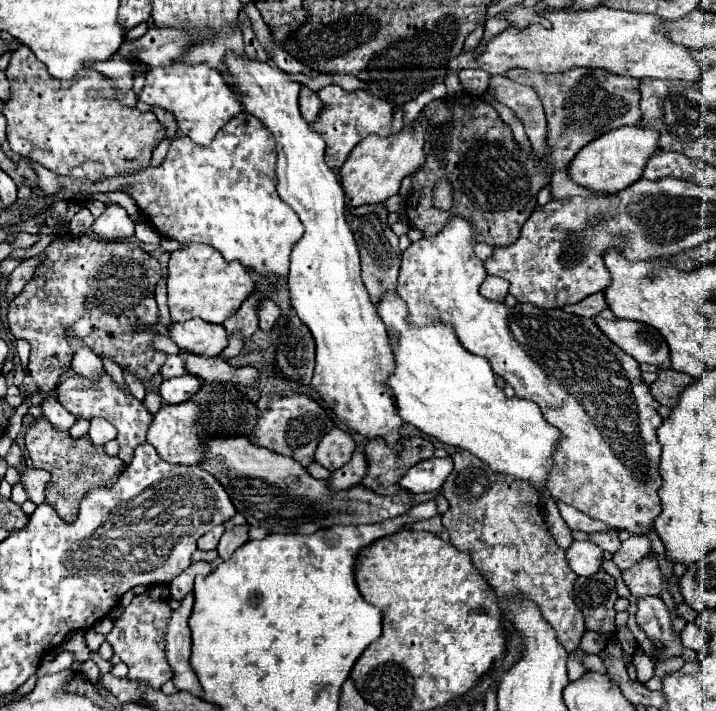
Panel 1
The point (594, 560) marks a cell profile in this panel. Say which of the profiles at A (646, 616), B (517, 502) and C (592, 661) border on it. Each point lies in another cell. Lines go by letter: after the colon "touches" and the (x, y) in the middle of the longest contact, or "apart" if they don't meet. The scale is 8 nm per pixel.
A: apart
B: touches (569, 564)
C: apart

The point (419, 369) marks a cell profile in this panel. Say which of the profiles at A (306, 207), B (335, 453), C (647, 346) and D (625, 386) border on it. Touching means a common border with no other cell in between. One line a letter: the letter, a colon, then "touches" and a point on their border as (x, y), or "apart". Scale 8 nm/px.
A: touches (392, 391)
B: apart
C: apart
D: touches (451, 329)

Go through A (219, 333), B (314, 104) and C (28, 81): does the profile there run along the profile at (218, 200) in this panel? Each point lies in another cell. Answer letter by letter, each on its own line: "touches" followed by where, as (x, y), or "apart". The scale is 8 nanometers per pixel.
A: apart
B: apart
C: touches (104, 179)

